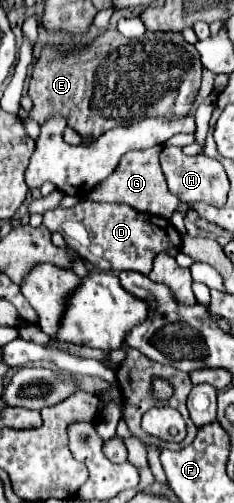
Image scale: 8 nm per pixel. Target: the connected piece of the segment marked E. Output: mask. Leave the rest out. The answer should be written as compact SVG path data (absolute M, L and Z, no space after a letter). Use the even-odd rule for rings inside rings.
M107 30L103 32L93 44L89 44L85 50L79 50L79 52L73 52L73 54L61 54L59 50L49 50L45 48L39 56L39 62L35 64L33 72L31 72L31 80L29 80L29 96L33 100L33 110L29 112L29 118L33 118L39 126L47 122L49 116L57 116L61 114L69 128L73 128L79 136L101 136L105 134L109 128L115 128L115 126L127 126L127 124L133 124L137 122L139 118L143 116L165 116L165 118L181 118L181 116L187 116L191 106L193 106L193 100L199 92L199 84L201 84L201 72L203 72L203 66L201 66L201 60L199 60L199 52L195 50L193 44L187 44L183 40L183 36L179 32L145 32L139 40L129 40L125 38L123 34L119 34L117 30Z

